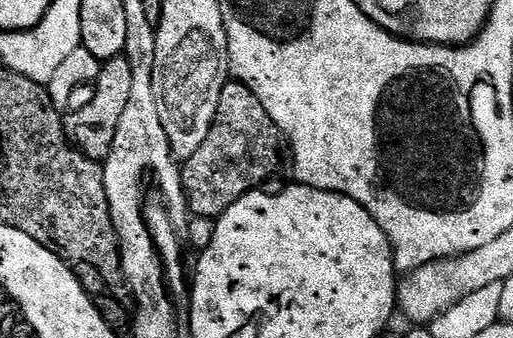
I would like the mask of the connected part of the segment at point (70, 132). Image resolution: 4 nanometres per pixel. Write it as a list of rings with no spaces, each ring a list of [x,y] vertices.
[[[121,54],[112,60],[105,60],[100,69],[100,77],[94,85],[96,93],[81,108],[73,107],[64,116],[64,135],[91,160],[103,162],[108,159],[110,150],[114,146],[114,134],[118,134],[118,122],[130,102],[133,83],[134,70],[130,70],[127,55]]]

